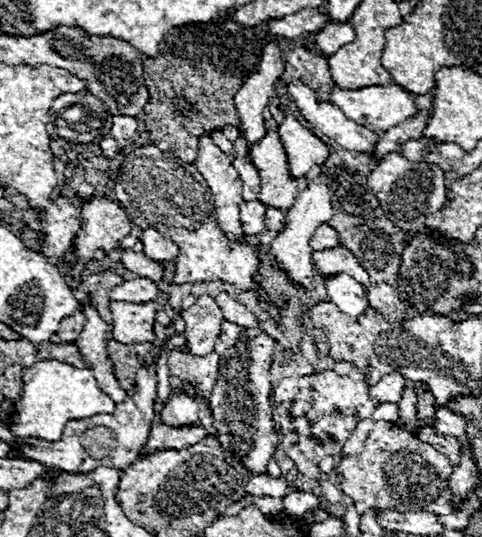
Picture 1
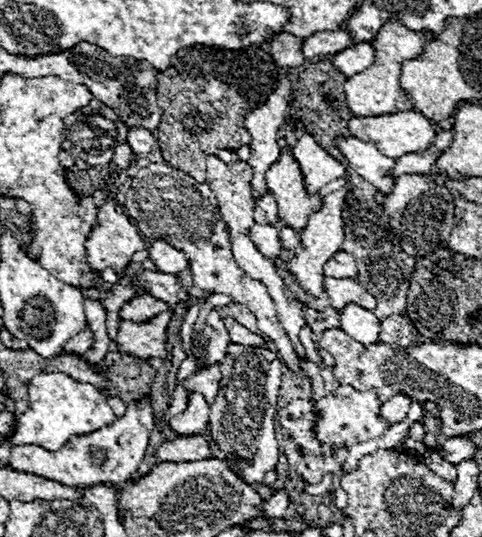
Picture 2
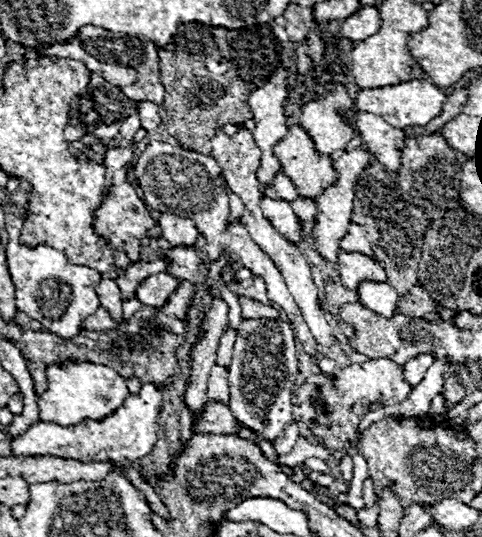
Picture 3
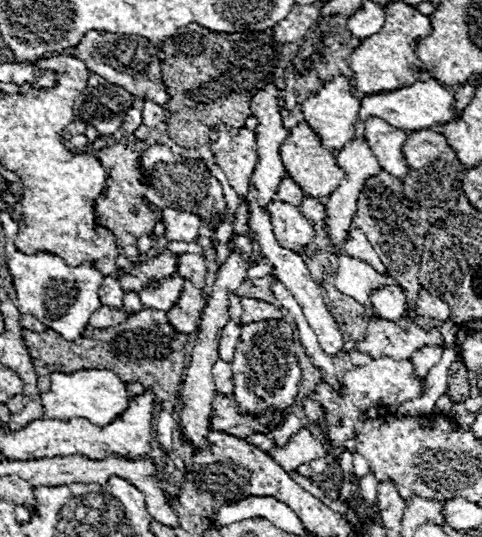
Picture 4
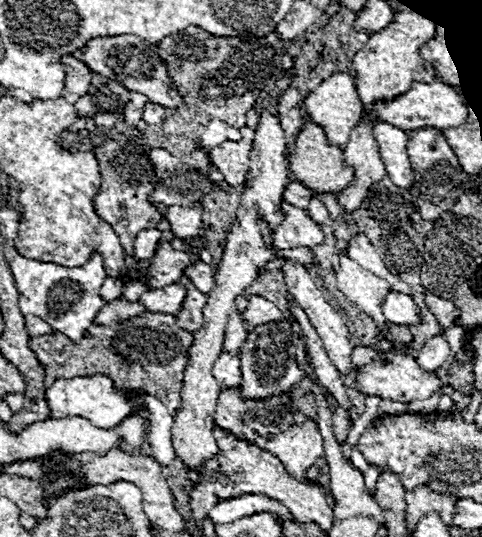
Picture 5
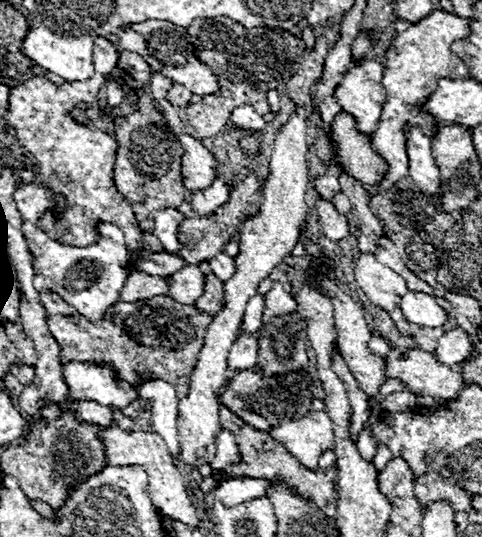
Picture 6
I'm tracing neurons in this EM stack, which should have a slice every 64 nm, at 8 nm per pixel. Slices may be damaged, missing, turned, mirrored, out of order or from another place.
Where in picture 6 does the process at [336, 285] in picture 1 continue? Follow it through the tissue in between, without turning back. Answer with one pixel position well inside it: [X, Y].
[418, 307]

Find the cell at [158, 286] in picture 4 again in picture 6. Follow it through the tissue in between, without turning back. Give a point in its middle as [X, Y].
[185, 286]

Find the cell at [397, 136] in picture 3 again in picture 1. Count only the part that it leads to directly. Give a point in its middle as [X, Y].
[329, 119]

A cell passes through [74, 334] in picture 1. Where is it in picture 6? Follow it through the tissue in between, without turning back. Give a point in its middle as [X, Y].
[139, 286]

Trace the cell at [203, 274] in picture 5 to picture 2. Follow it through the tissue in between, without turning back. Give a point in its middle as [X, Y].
[166, 287]

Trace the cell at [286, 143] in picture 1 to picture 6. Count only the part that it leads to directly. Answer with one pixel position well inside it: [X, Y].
[360, 93]

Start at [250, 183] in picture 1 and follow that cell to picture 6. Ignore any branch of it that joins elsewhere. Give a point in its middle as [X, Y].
[326, 186]

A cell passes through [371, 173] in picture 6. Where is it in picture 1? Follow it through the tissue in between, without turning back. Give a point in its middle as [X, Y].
[278, 191]

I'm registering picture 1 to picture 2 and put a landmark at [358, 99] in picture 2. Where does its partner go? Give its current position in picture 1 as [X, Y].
[344, 76]

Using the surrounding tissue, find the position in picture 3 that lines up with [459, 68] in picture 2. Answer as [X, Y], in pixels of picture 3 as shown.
[461, 33]

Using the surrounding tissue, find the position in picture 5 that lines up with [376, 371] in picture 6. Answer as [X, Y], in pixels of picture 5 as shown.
[365, 378]

